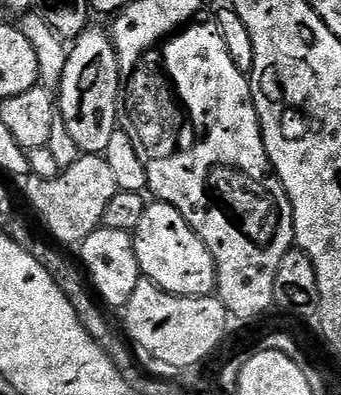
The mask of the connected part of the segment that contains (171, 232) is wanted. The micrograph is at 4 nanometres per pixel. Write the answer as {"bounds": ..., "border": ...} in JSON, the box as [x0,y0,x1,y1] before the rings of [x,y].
{"bounds":[132,202,217,296],"border":[[[160,202],[146,203],[143,218],[132,232],[135,254],[146,280],[158,284],[164,292],[176,296],[212,296],[217,287],[217,267],[207,246],[195,230],[175,210],[175,206]]]}

